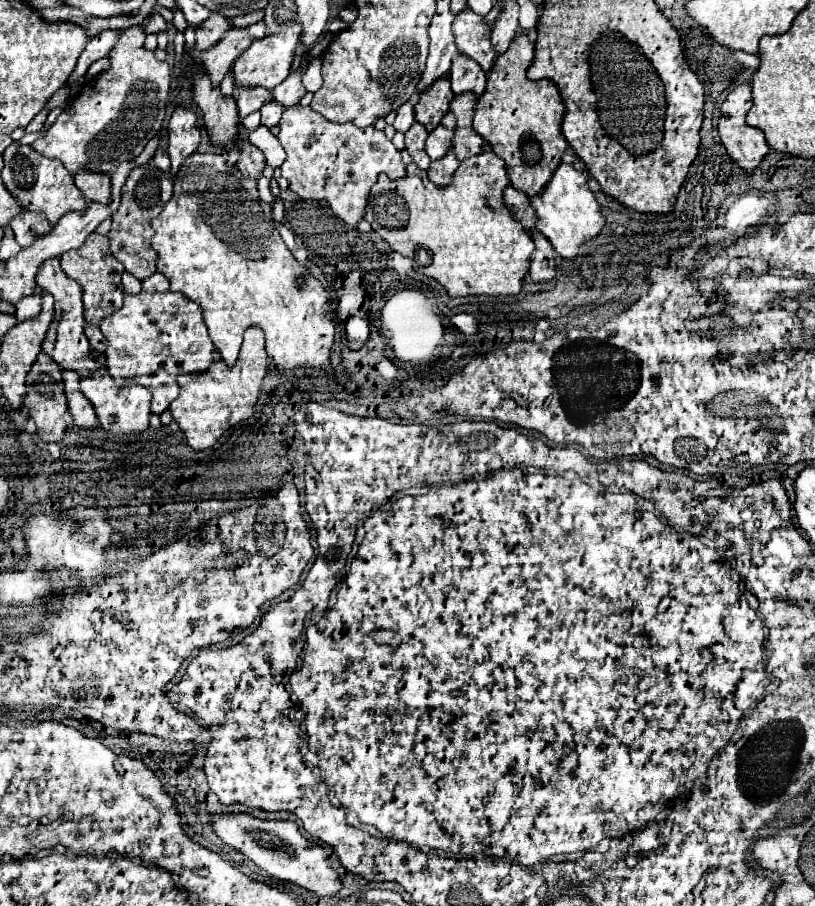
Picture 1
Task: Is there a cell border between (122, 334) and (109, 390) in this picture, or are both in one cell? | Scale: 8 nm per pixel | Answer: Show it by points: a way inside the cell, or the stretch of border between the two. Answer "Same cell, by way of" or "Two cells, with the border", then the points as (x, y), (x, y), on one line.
Two cells, with the border (105, 353), (110, 376), (113, 376), (118, 382), (122, 382), (123, 379), (134, 379), (138, 384), (143, 384), (150, 390), (152, 393), (151, 412)

